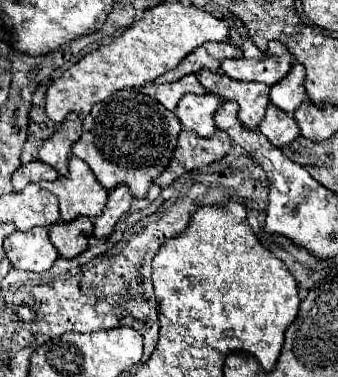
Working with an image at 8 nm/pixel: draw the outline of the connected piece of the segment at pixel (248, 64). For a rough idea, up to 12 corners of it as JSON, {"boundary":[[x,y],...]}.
{"boundary":[[270,42],[262,58],[222,62],[224,74],[240,82],[278,84],[294,56]]}

